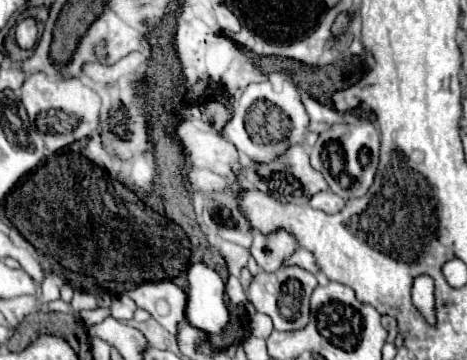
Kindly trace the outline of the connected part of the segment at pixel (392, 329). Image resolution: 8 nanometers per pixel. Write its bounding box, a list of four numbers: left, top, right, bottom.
[381,315,398,343]

